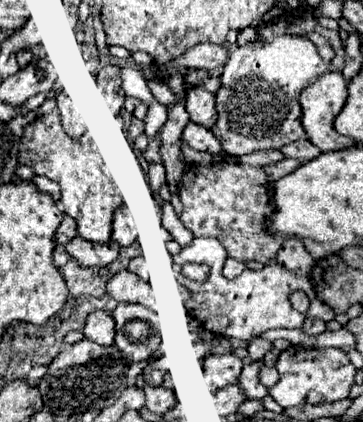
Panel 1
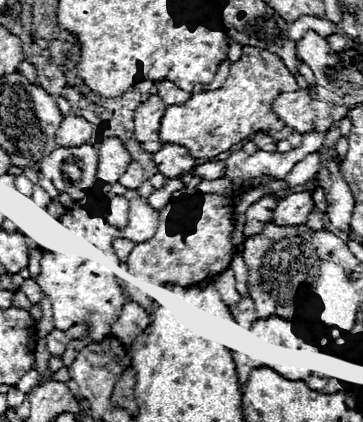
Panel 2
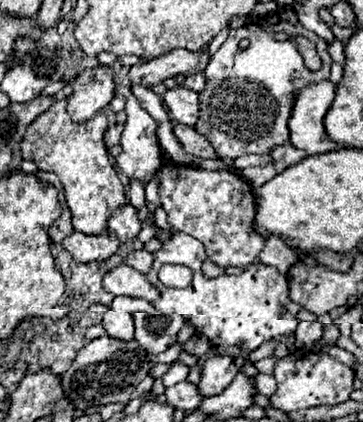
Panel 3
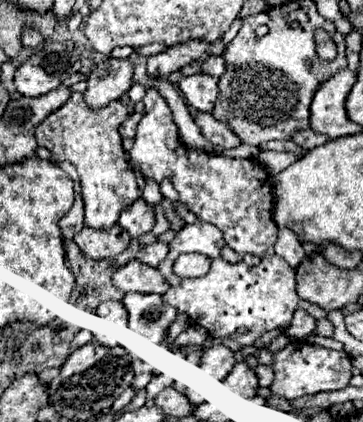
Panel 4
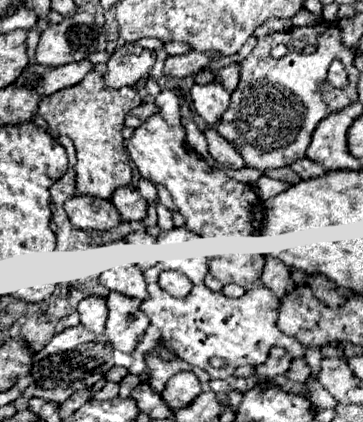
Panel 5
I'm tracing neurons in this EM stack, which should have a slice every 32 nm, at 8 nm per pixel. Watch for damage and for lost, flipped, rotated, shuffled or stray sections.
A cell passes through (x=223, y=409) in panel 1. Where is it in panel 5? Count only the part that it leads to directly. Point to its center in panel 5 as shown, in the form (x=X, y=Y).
(x=204, y=414)

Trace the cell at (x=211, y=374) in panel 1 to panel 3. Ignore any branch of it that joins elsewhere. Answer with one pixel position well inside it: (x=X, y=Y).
(x=219, y=371)

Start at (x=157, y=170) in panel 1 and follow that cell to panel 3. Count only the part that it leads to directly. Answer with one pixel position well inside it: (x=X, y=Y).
(x=137, y=195)

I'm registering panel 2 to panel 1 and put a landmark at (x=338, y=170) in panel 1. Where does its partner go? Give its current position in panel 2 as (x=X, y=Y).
(x=215, y=366)

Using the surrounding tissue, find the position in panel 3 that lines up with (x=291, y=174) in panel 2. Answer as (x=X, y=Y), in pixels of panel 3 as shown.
(x=149, y=110)

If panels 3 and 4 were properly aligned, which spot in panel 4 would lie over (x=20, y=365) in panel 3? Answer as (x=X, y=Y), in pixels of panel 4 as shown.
(x=4, y=376)

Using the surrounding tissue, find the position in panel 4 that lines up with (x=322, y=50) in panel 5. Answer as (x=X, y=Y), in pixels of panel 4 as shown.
(x=302, y=25)

